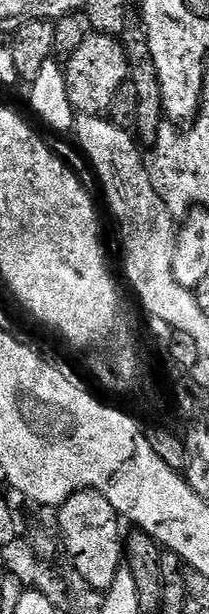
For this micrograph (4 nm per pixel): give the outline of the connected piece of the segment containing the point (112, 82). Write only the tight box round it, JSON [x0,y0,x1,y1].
[63,32,131,115]

